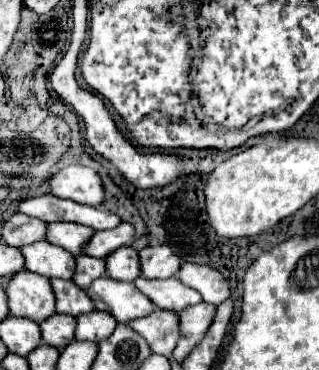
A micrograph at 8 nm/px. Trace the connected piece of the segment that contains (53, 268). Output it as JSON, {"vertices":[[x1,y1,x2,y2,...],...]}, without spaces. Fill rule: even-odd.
{"vertices":[[46,240,24,246,22,254,26,260,26,270,42,274,46,278,72,280,76,272,76,258,68,250,48,244]]}

